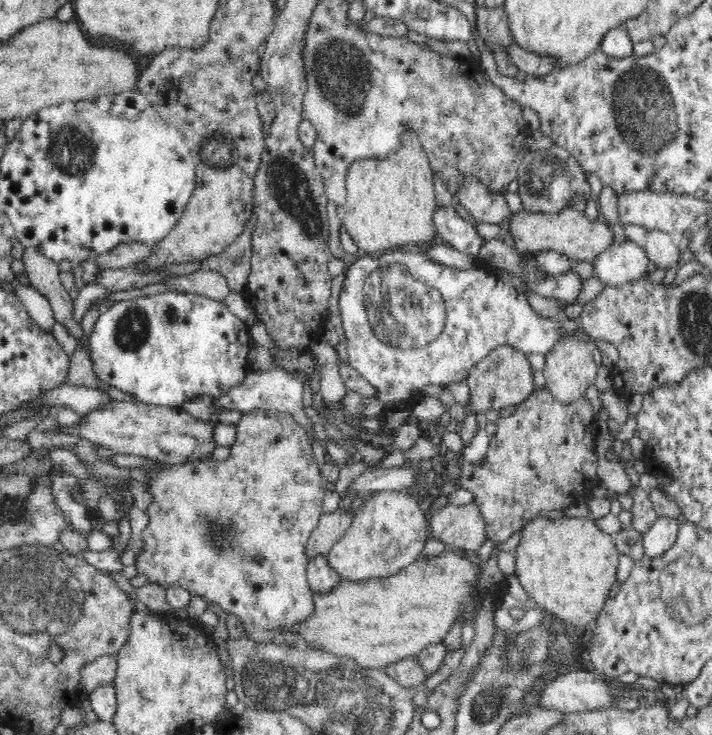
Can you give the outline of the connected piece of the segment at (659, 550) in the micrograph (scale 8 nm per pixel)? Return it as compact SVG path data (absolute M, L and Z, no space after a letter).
M667 516L657 517L656 522L650 526L650 530L643 534L645 556L658 558L666 550L670 550L672 544L676 542L681 520L681 518Z

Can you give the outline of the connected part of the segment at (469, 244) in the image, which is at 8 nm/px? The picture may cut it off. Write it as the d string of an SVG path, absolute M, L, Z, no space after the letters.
M437 205L434 210L433 223L437 230L437 239L446 242L458 252L478 255L485 240L478 235L476 226L470 220L462 219L453 207L442 209Z

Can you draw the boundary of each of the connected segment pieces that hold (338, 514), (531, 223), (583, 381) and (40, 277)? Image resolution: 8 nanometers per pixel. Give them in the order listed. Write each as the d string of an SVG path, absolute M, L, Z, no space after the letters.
M336 509L334 512L322 513L318 526L312 530L308 542L306 542L306 555L312 559L316 555L326 555L330 552L333 544L350 528L354 518L354 511L349 509L344 512Z
M570 206L558 213L530 212L523 208L518 213L511 213L506 228L509 232L504 234L511 234L509 237L512 239L508 241L518 252L561 252L573 261L592 262L619 238L619 230L608 227L605 219L602 222L599 219L590 221L583 210Z
M568 338L552 346L550 352L546 354L542 373L546 388L556 400L562 403L582 402L586 399L586 390L596 382L598 367L594 363L592 352L588 349L588 343Z
M25 249L22 261L24 273L31 286L49 300L55 321L66 326L67 330L75 336L77 345L80 345L89 357L88 335L83 334L81 324L78 325L74 321L73 300L60 281L59 264L31 249Z

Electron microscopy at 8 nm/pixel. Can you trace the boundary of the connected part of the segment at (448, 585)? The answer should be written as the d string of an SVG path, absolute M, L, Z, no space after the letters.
M444 550L440 556L425 558L422 554L402 568L394 576L386 578L372 578L361 582L341 579L332 591L326 594L314 594L314 616L310 616L304 623L298 624L296 630L308 642L308 648L316 651L332 653L336 656L348 657L345 666L352 666L356 662L362 670L375 669L383 671L388 664L392 664L406 657L414 657L424 651L424 648L442 644L447 636L452 620L460 612L464 618L474 616L476 608L476 592L470 586L478 586L478 574L474 570L474 562L470 562L464 555L458 556L454 551Z

